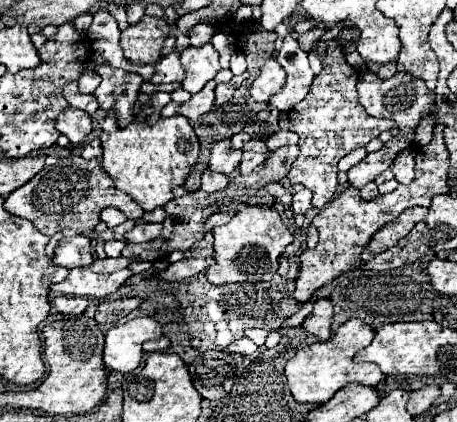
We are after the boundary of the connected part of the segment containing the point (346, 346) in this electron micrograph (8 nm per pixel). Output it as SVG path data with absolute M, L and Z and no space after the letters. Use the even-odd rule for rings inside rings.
M353 318L353 320L345 322L343 326L339 326L337 332L327 342L315 342L315 344L309 344L309 346L297 350L297 354L285 366L287 386L289 386L295 402L305 402L305 404L315 404L315 406L327 404L333 398L333 394L349 382L377 386L385 378L381 374L379 366L373 362L353 362L355 352L369 346L373 336L375 336L375 332L363 320Z

